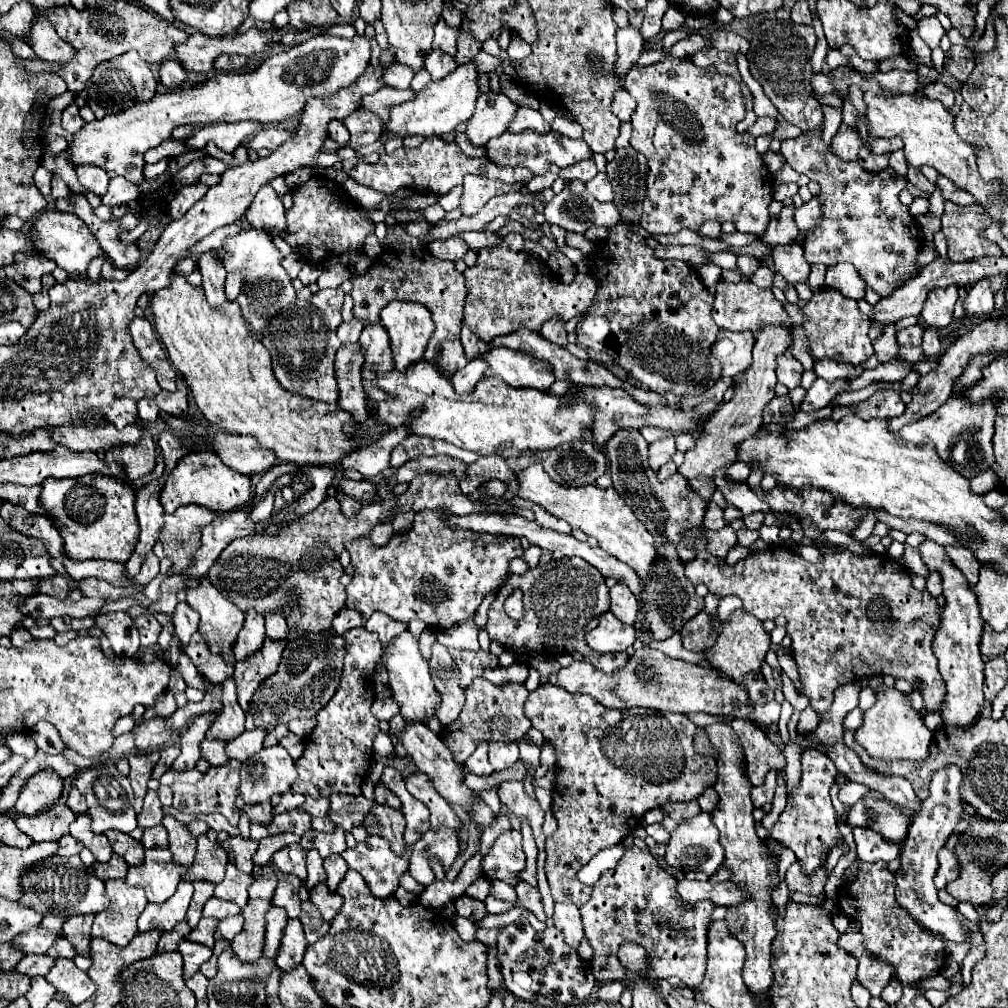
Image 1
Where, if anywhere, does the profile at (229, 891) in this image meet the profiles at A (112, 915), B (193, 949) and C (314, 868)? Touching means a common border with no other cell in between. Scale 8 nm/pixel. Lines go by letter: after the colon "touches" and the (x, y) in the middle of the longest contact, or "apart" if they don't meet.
A: apart
B: apart
C: apart

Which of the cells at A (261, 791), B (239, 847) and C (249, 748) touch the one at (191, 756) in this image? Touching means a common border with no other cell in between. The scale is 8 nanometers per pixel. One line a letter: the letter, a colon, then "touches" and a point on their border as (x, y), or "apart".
A: apart
B: apart
C: apart

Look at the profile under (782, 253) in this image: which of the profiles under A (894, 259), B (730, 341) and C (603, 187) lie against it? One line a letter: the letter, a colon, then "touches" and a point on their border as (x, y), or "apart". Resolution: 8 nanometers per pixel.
A: touches (804, 255)
B: apart
C: apart

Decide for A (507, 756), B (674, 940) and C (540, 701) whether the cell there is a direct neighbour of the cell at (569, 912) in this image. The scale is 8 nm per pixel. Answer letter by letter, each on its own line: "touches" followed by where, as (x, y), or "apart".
A: apart
B: touches (582, 922)
C: touches (568, 902)

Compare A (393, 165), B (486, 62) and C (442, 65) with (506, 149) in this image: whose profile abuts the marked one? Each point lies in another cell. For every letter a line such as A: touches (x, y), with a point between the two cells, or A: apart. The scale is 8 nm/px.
A: touches (509, 165)
B: apart
C: apart

